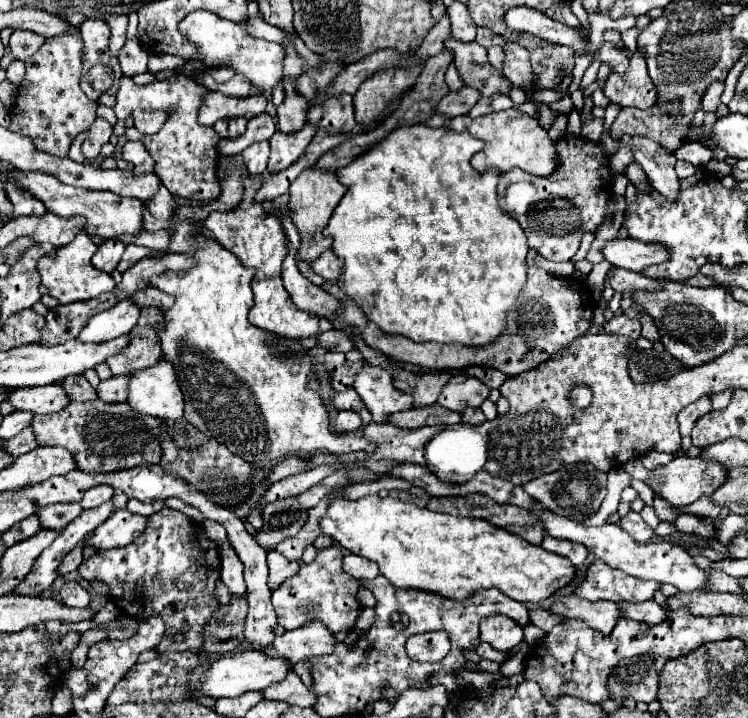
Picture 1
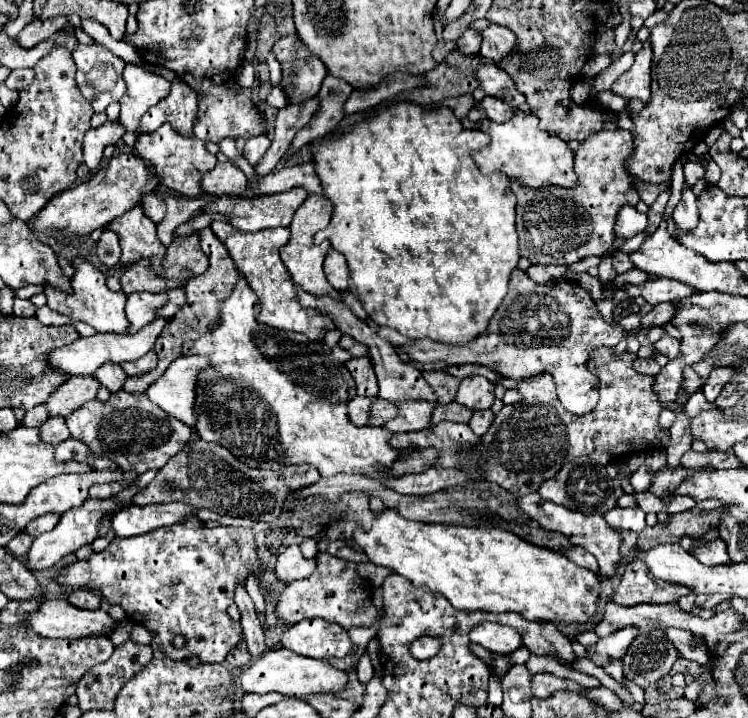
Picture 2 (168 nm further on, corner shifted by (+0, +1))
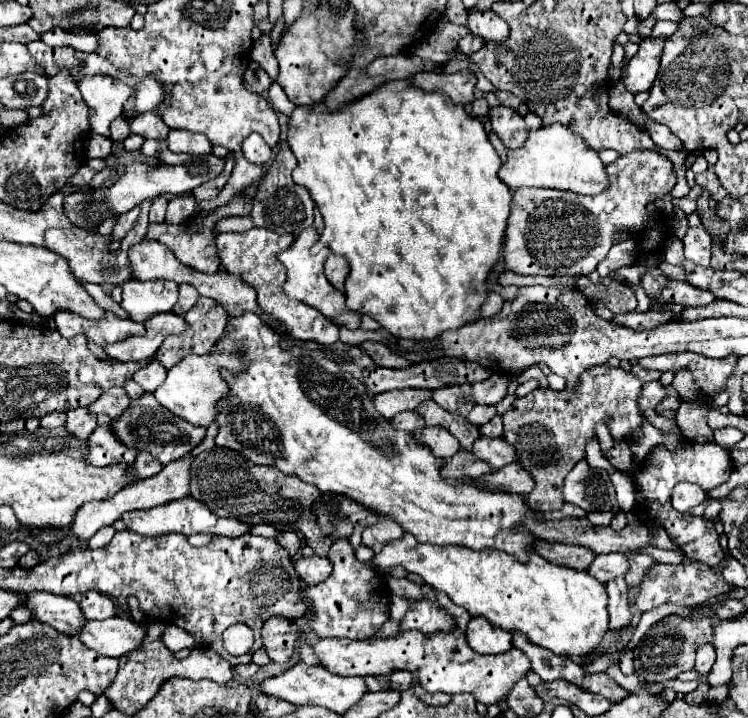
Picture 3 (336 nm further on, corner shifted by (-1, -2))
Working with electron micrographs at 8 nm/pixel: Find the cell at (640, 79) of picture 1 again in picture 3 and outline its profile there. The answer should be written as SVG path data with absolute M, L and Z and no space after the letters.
M647 37L639 43L637 55L627 63L625 73L623 73L623 85L633 93L649 91L657 71L659 71L659 59L663 53L663 37Z

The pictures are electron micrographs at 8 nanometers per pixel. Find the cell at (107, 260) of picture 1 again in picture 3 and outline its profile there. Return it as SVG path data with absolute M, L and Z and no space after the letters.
M139 207L131 209L129 213L125 213L125 215L121 215L121 217L117 219L117 223L115 223L115 227L113 227L113 233L111 233L111 245L109 245L111 251L117 251L117 249L119 249L121 239L123 239L125 233L133 227L137 215L139 215Z

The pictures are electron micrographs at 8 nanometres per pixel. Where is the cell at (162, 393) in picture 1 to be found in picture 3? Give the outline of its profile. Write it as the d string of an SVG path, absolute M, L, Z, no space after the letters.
M213 353L213 355L201 355L201 357L189 355L169 369L165 383L159 385L153 395L165 409L173 411L177 417L185 419L187 423L197 427L209 427L209 423L215 417L215 403L229 391L227 383L219 373L219 369L223 367L241 369L243 361L235 353Z

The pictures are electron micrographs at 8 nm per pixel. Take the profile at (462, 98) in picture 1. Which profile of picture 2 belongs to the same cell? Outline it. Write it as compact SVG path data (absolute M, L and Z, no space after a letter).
M486 96L482 102L476 102L476 108L486 110L486 116L490 120L494 120L494 122L506 122L506 120L516 116L516 108L514 106L508 106L500 98L492 98L492 96Z

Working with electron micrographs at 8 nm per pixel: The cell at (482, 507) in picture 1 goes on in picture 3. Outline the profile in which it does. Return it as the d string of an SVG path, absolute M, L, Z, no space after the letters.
M535 541L533 551L537 555L541 555L543 559L555 563L555 565L565 565L565 567L581 569L581 571L585 571L589 567L589 563L593 561L593 557L595 557L595 553L585 549L585 547L547 543L547 541Z

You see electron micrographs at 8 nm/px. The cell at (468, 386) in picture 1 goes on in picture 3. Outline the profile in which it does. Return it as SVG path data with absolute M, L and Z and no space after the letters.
M491 375L487 381L471 385L475 403L481 405L497 405L507 393L507 377L505 375Z

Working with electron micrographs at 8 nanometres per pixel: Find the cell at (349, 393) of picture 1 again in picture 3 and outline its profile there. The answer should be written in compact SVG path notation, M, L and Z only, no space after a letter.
M405 411L405 413L399 413L397 417L393 417L391 419L391 425L393 425L393 429L417 431L417 429L423 429L425 427L425 421L415 411Z

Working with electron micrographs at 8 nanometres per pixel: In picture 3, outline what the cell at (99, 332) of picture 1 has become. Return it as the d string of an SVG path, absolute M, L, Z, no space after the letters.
M127 281L123 283L121 307L127 311L129 319L135 323L145 323L157 313L167 313L177 303L177 283L173 281Z

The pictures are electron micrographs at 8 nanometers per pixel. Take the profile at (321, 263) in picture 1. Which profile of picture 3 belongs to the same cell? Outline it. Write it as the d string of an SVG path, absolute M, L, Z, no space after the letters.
M329 255L327 257L327 261L325 261L325 277L329 279L329 283L335 289L343 291L343 283L345 283L347 273L349 273L349 265L345 263L343 257L339 257L339 255Z

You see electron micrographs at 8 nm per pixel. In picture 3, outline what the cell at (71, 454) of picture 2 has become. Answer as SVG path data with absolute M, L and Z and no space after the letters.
M99 425L93 431L93 435L87 439L85 459L91 465L113 465L113 463L131 465L135 457L137 457L137 451L121 445L117 437L111 433L109 425Z

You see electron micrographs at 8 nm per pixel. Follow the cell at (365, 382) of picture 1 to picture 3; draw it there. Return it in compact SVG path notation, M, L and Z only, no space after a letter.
M425 427L421 429L421 433L413 433L413 439L419 445L429 447L435 453L435 457L441 457L441 459L447 459L461 449L459 441L443 427Z

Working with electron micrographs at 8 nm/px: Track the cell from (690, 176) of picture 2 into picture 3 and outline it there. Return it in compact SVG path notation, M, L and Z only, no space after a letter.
M705 171L705 173L695 175L695 183L697 183L697 185L701 185L705 191L709 191L709 193L715 197L715 201L721 201L721 199L727 195L727 193L725 193L725 189L721 187L721 183L719 183L717 175L715 175L713 171Z

